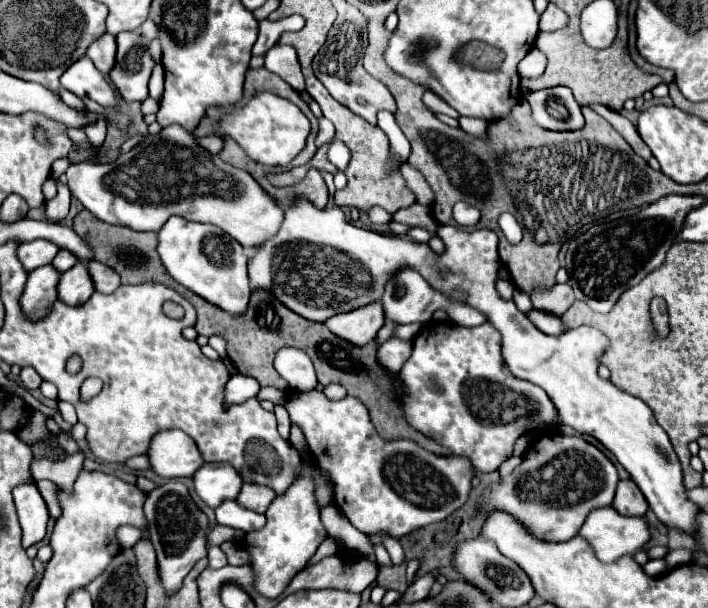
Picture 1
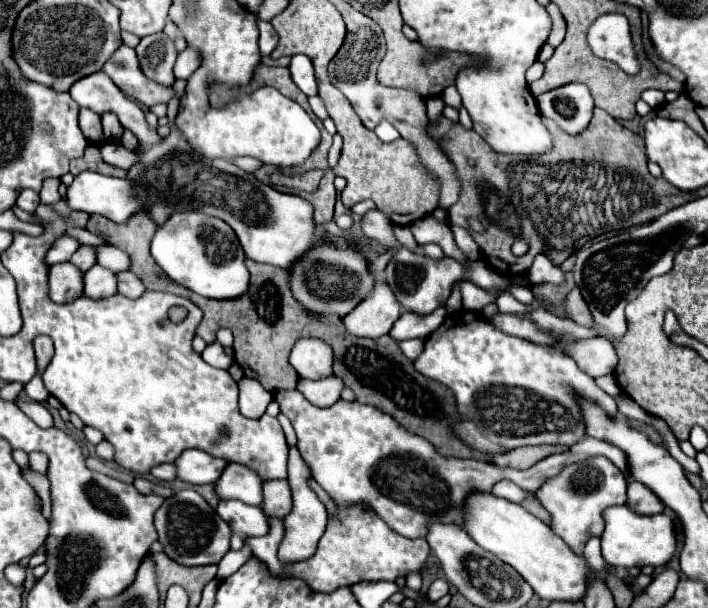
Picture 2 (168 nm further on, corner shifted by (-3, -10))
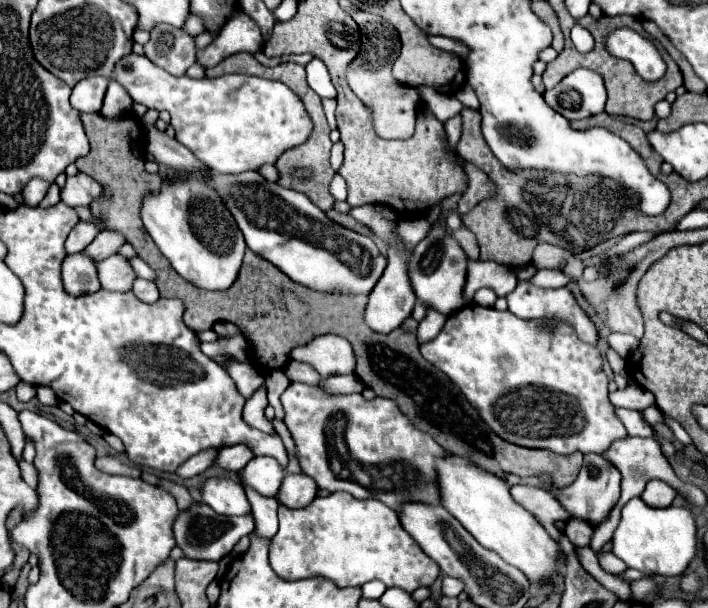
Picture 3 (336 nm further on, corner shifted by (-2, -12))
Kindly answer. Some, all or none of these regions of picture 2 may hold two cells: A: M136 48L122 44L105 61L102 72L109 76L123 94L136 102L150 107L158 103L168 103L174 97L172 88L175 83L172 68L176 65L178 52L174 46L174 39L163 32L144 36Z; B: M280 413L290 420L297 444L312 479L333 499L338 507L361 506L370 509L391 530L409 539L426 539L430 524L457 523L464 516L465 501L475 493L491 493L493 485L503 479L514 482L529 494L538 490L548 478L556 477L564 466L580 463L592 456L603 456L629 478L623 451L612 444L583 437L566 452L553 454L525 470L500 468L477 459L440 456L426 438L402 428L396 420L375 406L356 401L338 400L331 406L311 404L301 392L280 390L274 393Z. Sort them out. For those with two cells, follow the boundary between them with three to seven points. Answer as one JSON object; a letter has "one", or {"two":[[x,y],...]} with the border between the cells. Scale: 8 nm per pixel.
{"A":{"two":[[134,49],[139,62],[139,69],[152,81],[171,86]]},"B":"one"}

